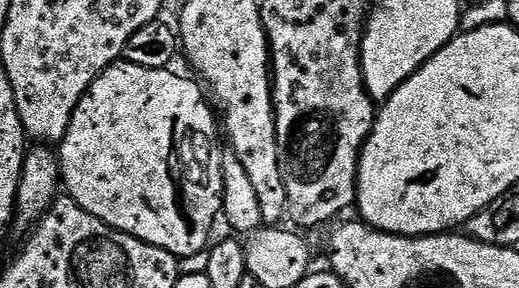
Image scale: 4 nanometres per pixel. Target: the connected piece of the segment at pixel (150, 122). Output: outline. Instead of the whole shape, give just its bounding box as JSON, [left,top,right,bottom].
[60,60,224,260]

